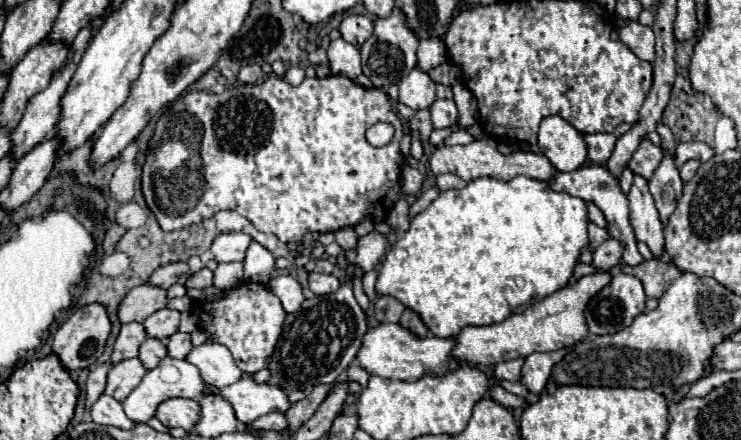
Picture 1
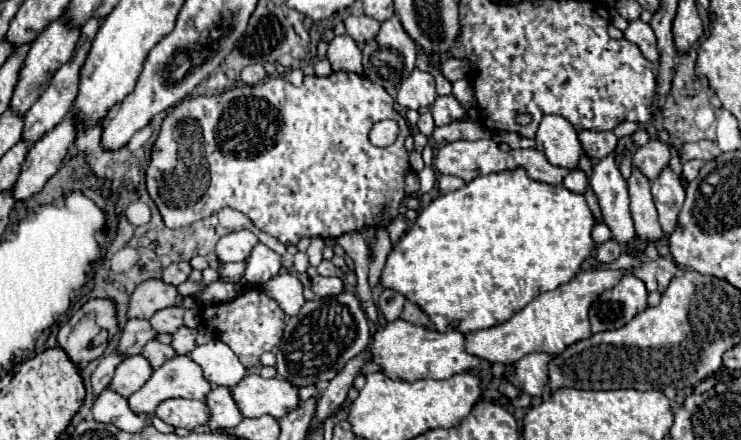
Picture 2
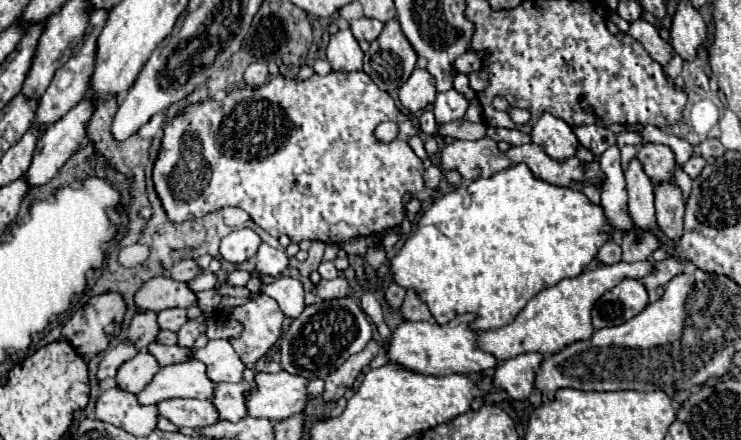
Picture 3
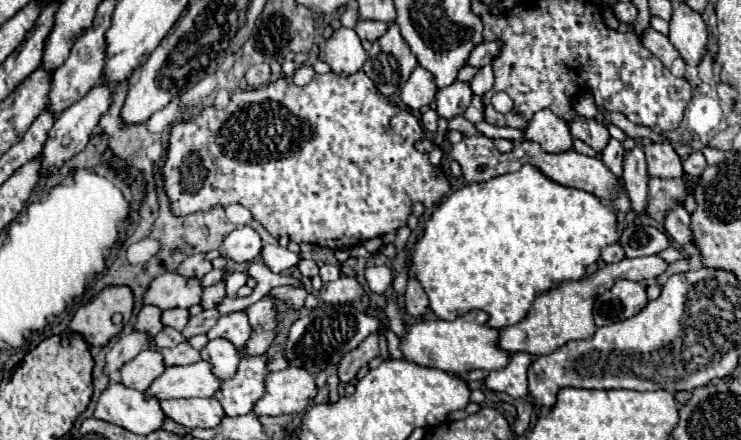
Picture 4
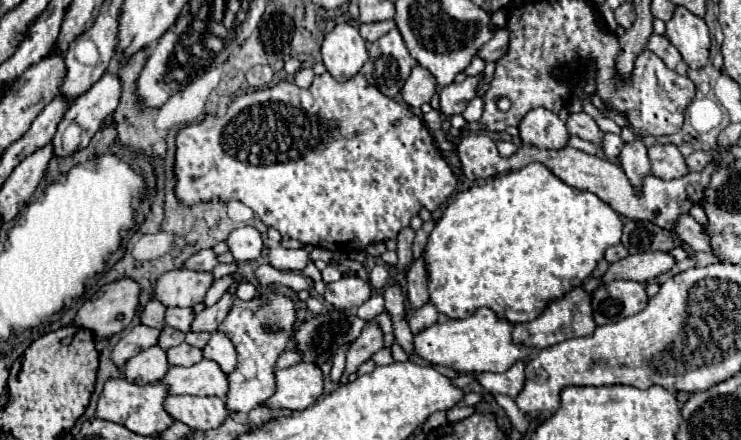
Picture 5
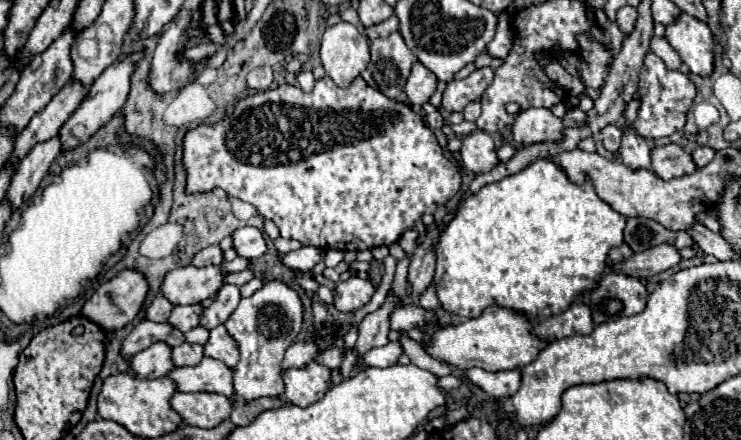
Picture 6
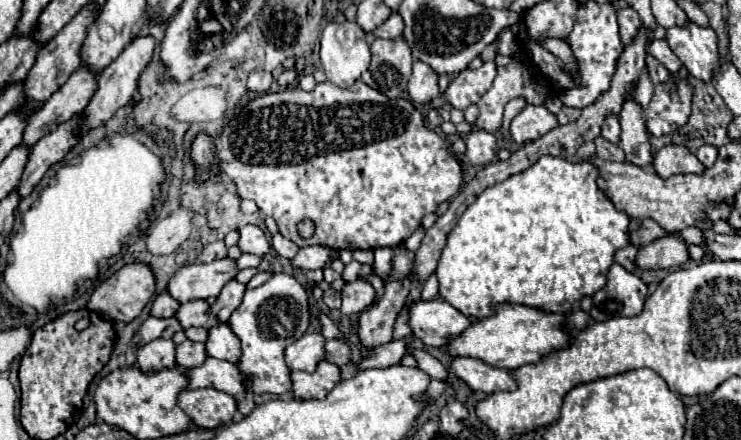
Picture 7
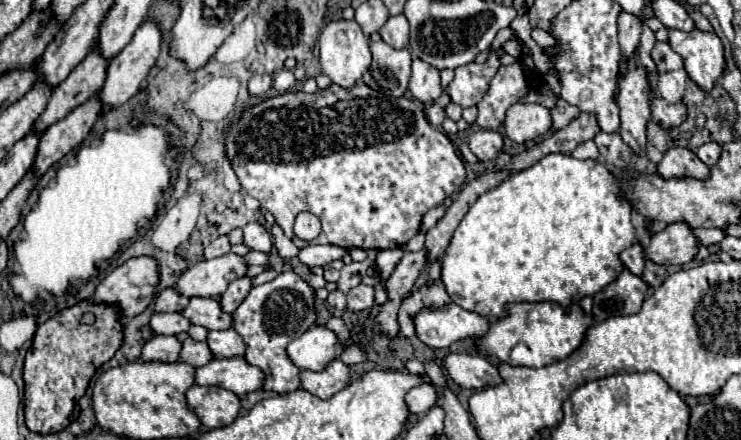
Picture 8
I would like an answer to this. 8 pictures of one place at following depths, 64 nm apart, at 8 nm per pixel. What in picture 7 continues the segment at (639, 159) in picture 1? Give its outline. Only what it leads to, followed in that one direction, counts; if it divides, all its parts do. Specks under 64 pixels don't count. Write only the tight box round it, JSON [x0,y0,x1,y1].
[652,144,704,178]

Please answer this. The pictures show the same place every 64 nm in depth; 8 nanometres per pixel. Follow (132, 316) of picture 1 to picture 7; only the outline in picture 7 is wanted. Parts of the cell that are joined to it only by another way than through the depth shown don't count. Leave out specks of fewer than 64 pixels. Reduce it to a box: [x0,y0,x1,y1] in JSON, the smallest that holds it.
[168,258,236,304]

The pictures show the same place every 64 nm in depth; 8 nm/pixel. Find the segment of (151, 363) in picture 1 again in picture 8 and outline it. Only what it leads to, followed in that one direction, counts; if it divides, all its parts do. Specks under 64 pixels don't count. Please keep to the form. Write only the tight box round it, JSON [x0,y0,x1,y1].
[180,338,212,368]

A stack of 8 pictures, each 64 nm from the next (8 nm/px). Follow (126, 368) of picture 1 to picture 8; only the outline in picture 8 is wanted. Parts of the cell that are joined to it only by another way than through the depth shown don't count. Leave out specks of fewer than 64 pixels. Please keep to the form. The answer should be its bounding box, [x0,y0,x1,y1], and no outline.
[142,336,180,362]

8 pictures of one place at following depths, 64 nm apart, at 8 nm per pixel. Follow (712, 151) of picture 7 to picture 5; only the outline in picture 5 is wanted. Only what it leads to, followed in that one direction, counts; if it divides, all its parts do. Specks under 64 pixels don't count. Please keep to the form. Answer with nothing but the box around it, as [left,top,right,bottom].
[686,150,710,172]

